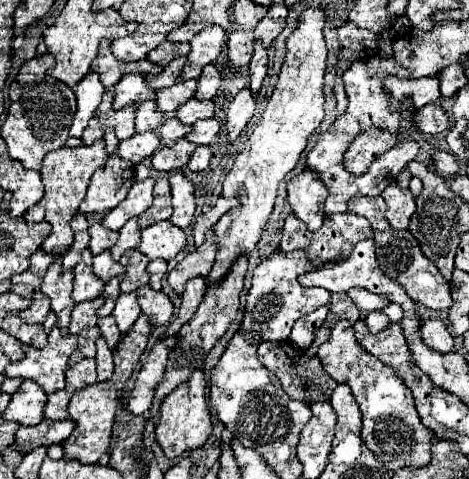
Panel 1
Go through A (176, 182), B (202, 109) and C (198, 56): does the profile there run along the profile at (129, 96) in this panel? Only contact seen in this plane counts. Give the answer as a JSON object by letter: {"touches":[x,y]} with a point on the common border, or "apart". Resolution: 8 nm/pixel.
{"A":"apart","B":"apart","C":"apart"}

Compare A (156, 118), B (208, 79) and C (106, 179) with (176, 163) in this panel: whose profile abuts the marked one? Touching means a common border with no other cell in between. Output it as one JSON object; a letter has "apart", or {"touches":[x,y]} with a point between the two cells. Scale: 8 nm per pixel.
{"A":"apart","B":"apart","C":"apart"}

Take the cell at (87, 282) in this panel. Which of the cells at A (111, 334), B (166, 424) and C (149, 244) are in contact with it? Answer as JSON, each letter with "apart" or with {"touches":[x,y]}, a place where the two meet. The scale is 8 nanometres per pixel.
{"A":"apart","B":"apart","C":"apart"}

